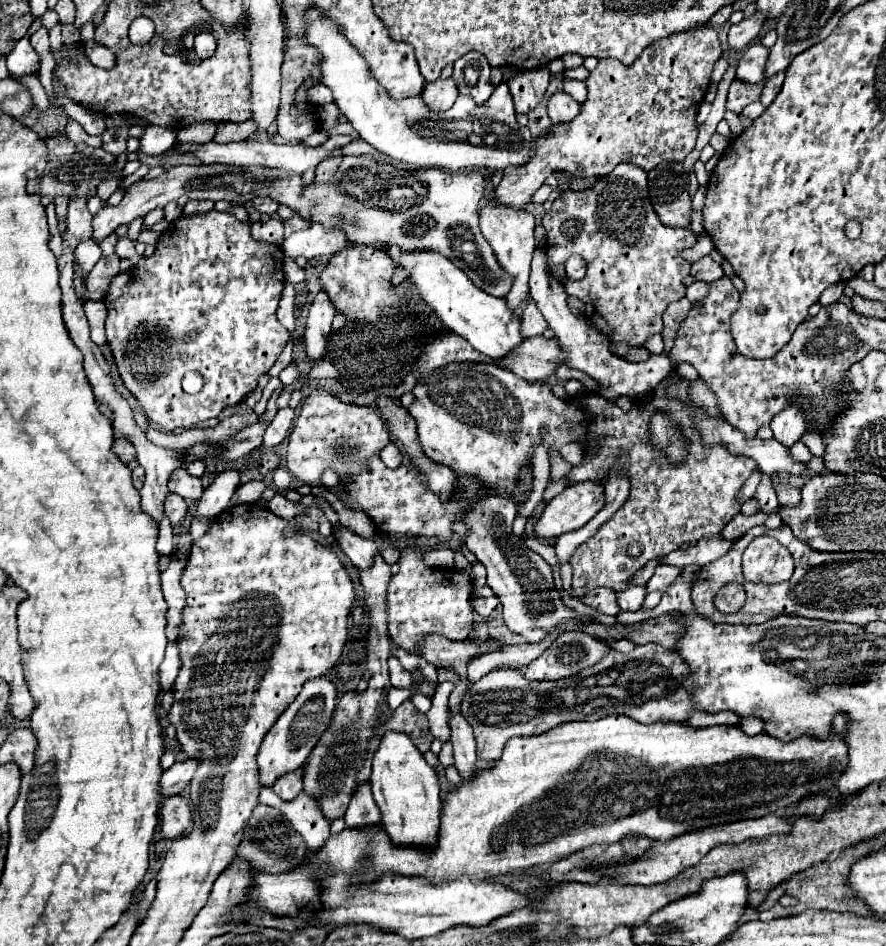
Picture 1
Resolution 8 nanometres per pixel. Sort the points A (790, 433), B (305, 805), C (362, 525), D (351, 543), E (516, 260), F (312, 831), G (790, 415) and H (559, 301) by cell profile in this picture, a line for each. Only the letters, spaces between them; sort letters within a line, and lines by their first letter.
A G
B F
C
D
E
H

